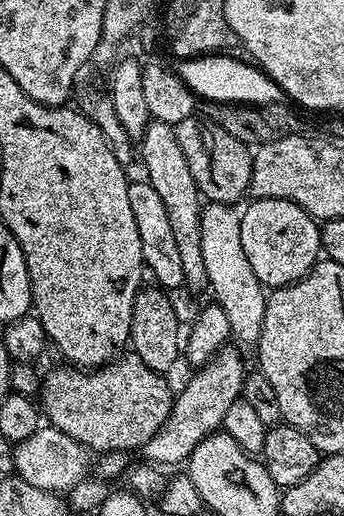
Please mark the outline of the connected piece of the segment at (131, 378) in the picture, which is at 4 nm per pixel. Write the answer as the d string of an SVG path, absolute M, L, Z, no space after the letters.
M133 352L128 358L116 357L98 368L66 368L55 370L42 379L41 410L46 421L56 426L65 436L73 436L82 446L95 452L105 450L138 451L165 424L171 411L173 389L164 375L153 372Z

